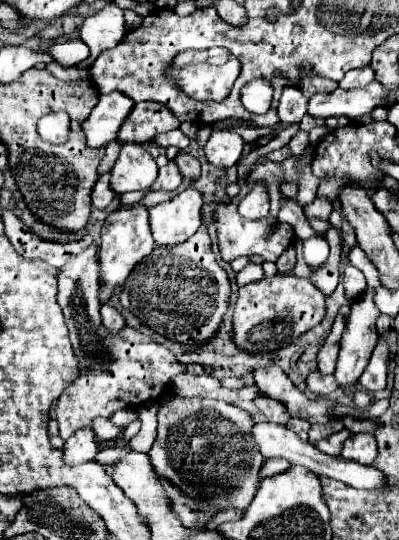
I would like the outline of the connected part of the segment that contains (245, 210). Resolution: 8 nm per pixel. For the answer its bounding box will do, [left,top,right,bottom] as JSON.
[239,183,269,219]

